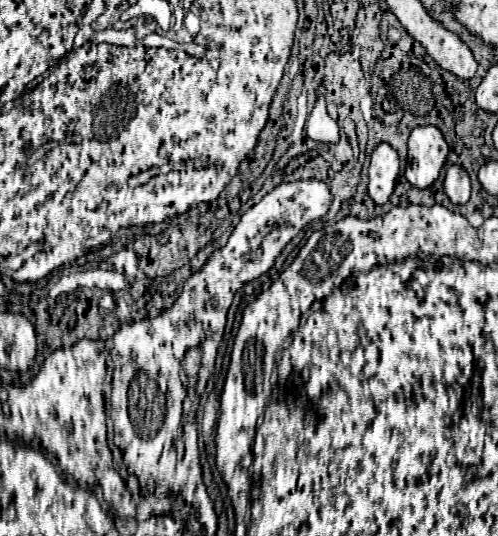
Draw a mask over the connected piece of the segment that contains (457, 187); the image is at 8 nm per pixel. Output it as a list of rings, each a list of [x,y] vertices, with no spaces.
[[[460,165],[448,167],[446,179],[444,179],[444,191],[452,203],[458,203],[458,205],[468,203],[468,199],[470,199],[470,177]]]

